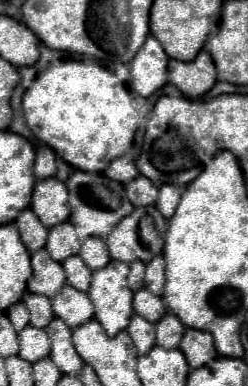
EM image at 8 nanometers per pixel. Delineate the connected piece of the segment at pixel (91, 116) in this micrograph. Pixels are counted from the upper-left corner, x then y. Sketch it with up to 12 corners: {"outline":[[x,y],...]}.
{"outline":[[101,65],[47,67],[27,127],[63,161],[105,171],[133,143],[129,91]]}

